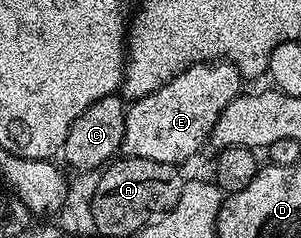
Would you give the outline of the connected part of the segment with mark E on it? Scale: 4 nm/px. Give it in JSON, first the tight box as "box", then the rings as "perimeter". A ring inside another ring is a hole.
{"box":[121,61,243,166],"perimeter":[[[210,61],[203,65],[190,65],[170,81],[163,83],[155,92],[140,97],[125,110],[125,130],[121,143],[121,153],[126,157],[151,159],[155,163],[180,166],[181,161],[189,161],[209,140],[209,132],[215,127],[219,115],[243,92],[243,78],[239,70],[229,61]]]}

